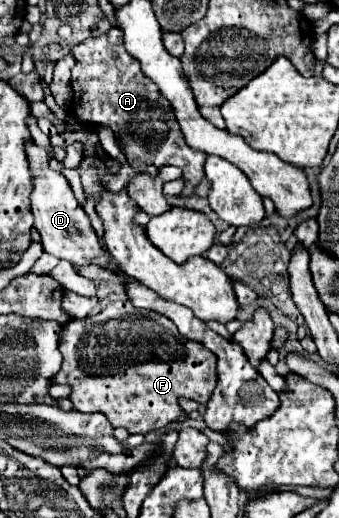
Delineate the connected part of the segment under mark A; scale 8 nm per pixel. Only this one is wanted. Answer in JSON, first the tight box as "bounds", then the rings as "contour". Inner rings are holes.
{"bounds":[70,28,206,196],"contour":[[[110,28],[98,38],[88,38],[74,46],[72,54],[76,58],[72,68],[74,98],[70,104],[74,116],[88,126],[110,126],[120,138],[118,144],[134,170],[144,170],[148,164],[178,166],[186,180],[182,196],[190,196],[196,184],[204,178],[206,154],[192,150],[184,142],[170,104],[158,94],[158,88],[142,74],[138,62],[134,62],[122,46],[122,30]]]}

